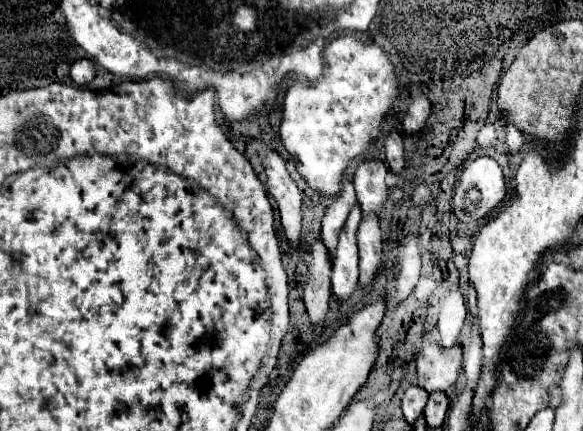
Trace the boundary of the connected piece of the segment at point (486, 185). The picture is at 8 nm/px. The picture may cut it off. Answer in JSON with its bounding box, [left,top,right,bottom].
[452,156,506,222]

